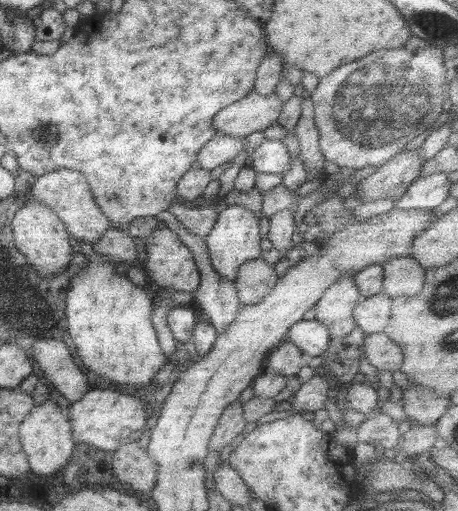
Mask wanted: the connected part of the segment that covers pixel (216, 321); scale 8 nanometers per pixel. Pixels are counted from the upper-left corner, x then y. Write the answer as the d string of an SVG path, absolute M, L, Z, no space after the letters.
M166 209L154 215L154 218L162 227L167 227L167 229L177 234L179 241L192 253L194 264L199 272L199 279L198 286L191 292L191 300L195 303L194 305L199 308L199 317L207 324L211 325L216 333L221 333L233 319L236 318L237 312L241 306L236 296L234 283L219 277L219 274L211 267L203 236L197 237L197 235L189 233L189 231L187 231L187 229L185 229Z

